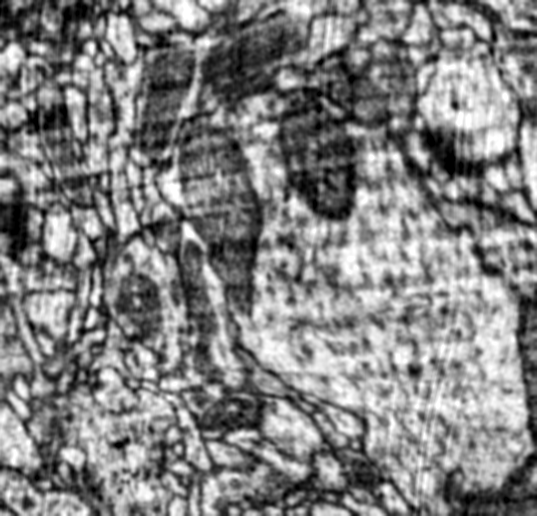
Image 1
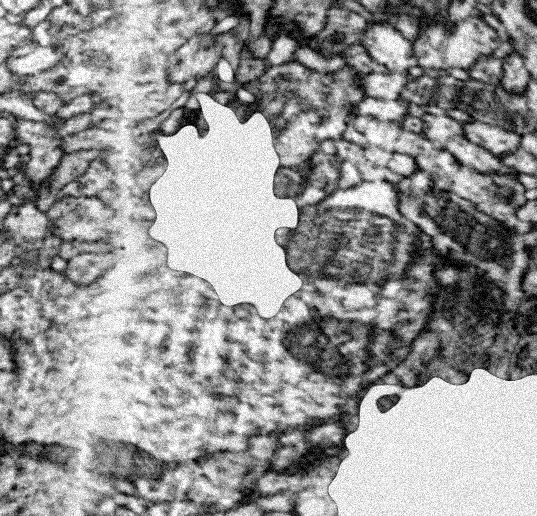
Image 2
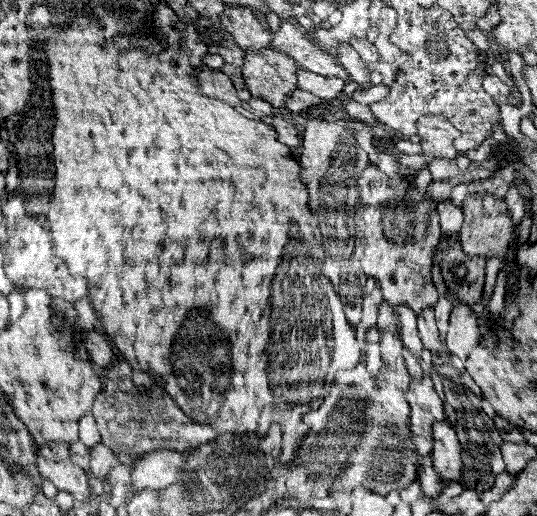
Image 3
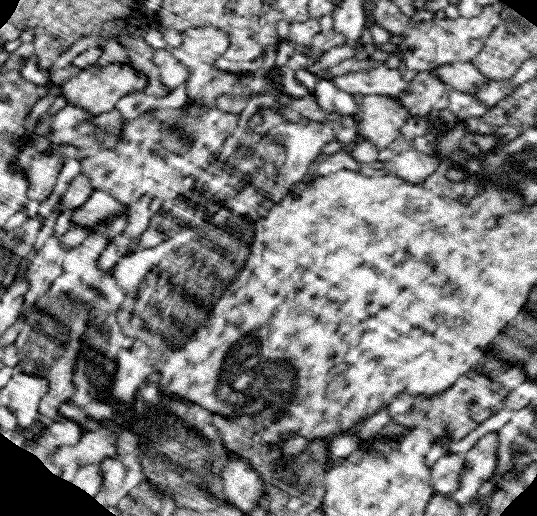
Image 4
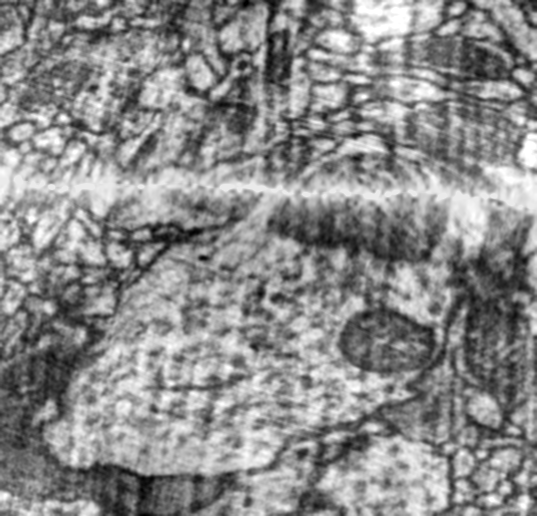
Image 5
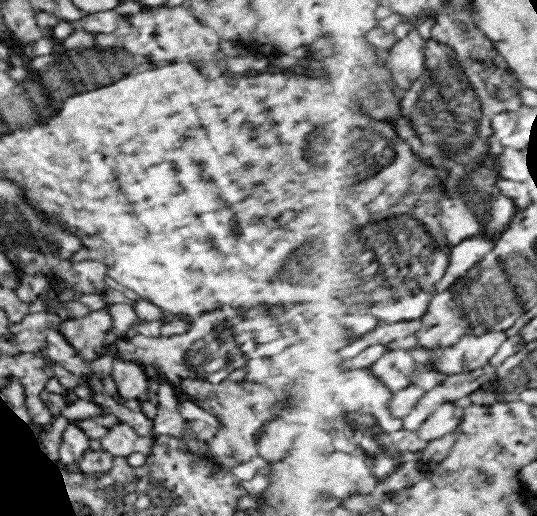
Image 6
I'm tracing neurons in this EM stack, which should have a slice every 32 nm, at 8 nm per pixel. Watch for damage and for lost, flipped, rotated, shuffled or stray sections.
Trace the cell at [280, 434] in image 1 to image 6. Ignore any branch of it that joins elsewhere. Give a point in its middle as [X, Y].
[85, 335]

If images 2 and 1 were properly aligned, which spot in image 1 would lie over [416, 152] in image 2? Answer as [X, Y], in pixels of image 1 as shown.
[120, 166]

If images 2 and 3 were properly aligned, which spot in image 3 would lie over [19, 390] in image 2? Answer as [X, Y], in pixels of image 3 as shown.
[90, 43]

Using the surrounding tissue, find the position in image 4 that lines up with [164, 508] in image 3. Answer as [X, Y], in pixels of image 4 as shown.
[210, 501]

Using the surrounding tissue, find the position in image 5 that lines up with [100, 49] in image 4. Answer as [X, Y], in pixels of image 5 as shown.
[222, 2]

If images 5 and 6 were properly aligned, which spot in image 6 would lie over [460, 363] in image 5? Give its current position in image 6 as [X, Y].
[408, 116]

